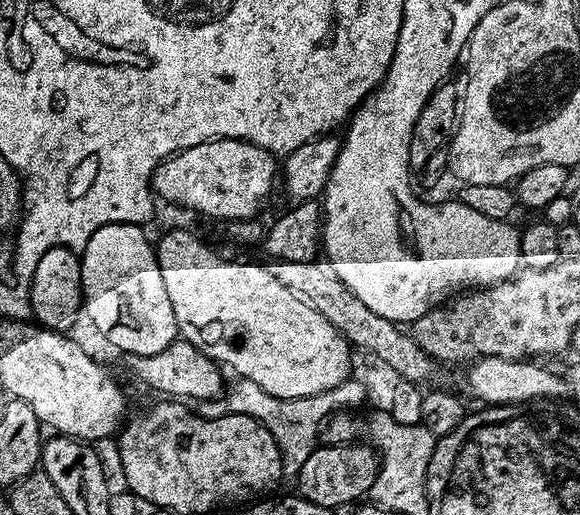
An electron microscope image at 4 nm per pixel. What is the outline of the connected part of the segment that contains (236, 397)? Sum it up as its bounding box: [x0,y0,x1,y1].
[197,378,367,477]

